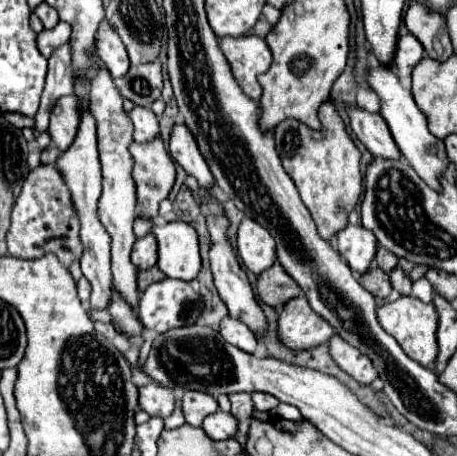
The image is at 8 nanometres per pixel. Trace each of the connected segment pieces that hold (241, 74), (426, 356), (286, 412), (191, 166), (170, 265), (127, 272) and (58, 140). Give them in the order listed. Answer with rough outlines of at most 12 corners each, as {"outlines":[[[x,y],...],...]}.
{"outlines":[[[252,34],[220,38],[242,92],[258,102],[258,74],[272,62],[268,44]],[[414,296],[378,308],[402,350],[434,370],[436,308]],[[280,404],[274,416],[302,422],[300,410],[290,404]],[[180,122],[172,126],[170,154],[198,180],[214,184],[194,134]],[[186,222],[154,226],[158,268],[168,278],[200,272],[196,230]],[[110,72],[90,84],[102,162],[100,222],[116,292],[138,308],[132,122]],[[62,96],[52,108],[48,134],[60,152],[80,124],[78,98]]]}

